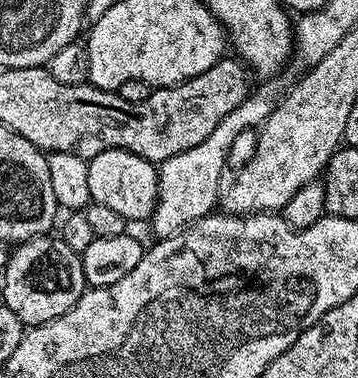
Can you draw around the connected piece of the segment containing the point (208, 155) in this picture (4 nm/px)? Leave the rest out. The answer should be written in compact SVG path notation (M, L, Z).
M276 81L260 86L264 87L257 86L240 105L229 110L228 116L216 125L214 133L210 133L210 137L206 137L202 145L194 145L194 149L186 149L159 164L158 197L150 220L150 226L156 237L174 235L195 219L213 214L215 207L212 206L215 203L217 206L222 195L220 178L224 175L224 162L228 159L228 150L235 145L236 138L247 127L259 128L282 98L282 90L280 91Z

